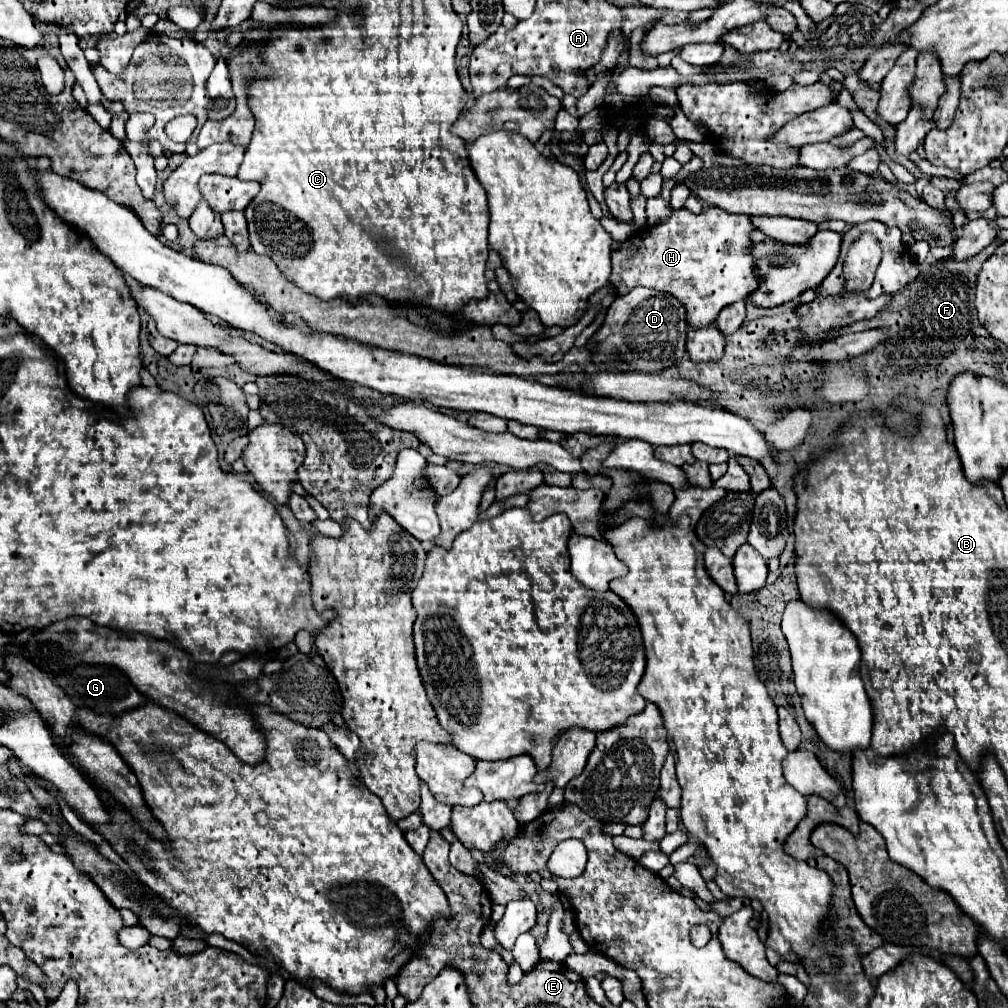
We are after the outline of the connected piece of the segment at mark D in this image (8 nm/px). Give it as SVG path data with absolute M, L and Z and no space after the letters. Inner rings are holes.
M650 288L630 290L610 304L604 324L588 342L594 350L594 370L622 370L624 362L632 364L638 372L656 372L674 366L684 356L686 332L686 310L678 298ZM614 352L620 352L624 362L614 362Z

